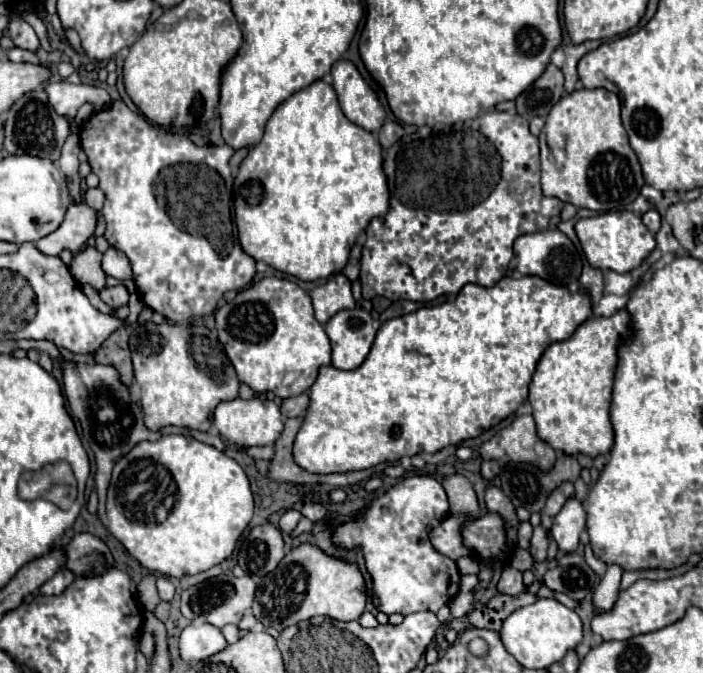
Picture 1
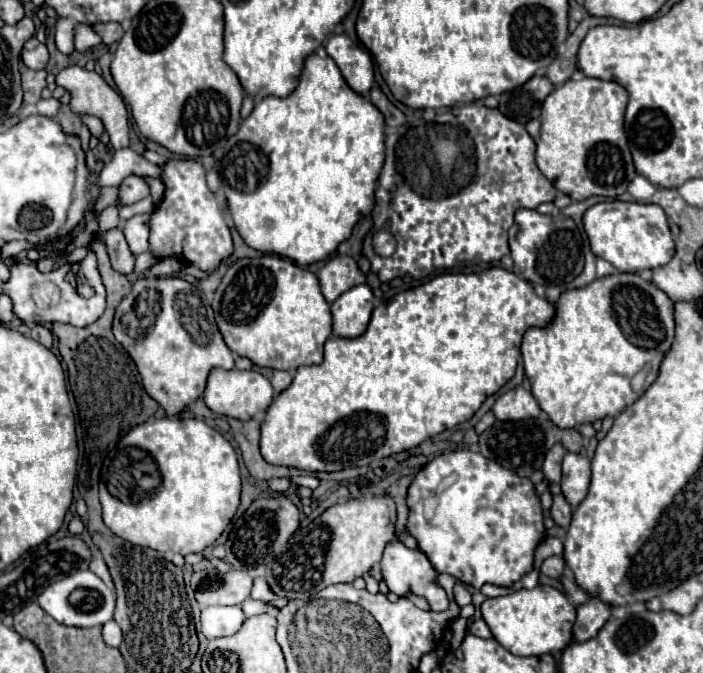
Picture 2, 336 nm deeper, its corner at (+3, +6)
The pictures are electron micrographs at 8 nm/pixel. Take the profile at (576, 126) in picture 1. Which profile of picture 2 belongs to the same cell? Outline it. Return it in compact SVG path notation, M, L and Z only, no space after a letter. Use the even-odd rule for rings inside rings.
M569 79L565 85L557 87L545 101L541 111L541 141L537 143L537 167L539 171L565 195L573 201L585 201L587 197L601 195L609 199L617 199L627 191L629 183L637 177L631 151L627 145L625 129L623 129L623 113L628 103L628 93L615 81L603 79Z

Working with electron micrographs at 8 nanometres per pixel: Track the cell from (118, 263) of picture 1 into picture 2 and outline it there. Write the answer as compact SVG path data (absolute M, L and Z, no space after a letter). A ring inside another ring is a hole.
M135 215L131 219L127 219L121 227L127 245L131 249L133 255L145 253L149 249L147 245L147 237L149 237L149 215Z

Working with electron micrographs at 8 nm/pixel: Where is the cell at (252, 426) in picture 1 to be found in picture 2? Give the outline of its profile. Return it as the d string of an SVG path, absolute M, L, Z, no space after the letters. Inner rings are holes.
M213 369L203 393L203 399L207 403L207 407L217 413L217 415L225 415L225 417L233 417L239 421L249 421L251 417L255 417L255 413L259 411L267 411L271 401L275 399L273 387L269 383L267 377L263 377L261 373L249 369L249 371L239 371L239 369Z

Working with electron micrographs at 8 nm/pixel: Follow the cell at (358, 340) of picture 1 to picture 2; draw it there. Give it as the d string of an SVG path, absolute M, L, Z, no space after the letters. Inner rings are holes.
M357 285L339 295L331 305L333 335L355 339L365 333L373 313L373 293L367 285Z

